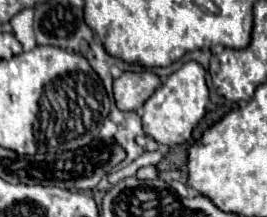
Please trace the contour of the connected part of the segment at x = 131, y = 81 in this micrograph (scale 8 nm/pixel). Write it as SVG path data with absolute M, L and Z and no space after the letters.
M150 71L124 73L114 79L114 101L120 111L136 111L160 87L158 75Z

